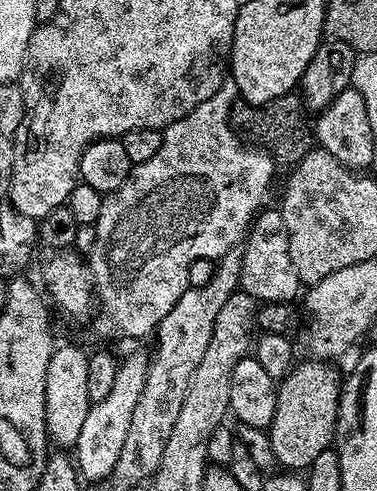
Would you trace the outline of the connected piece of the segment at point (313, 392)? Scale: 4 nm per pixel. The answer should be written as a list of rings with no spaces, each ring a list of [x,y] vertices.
[[[307,361],[304,367],[302,365],[292,367],[290,373],[278,384],[277,413],[273,413],[269,438],[276,464],[280,468],[306,469],[311,466],[313,457],[318,457],[322,451],[328,450],[332,446],[339,425],[341,375],[338,375],[331,367],[334,366],[327,361]]]

